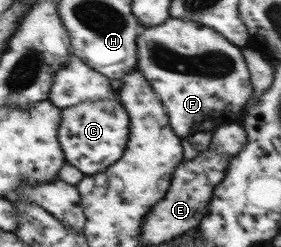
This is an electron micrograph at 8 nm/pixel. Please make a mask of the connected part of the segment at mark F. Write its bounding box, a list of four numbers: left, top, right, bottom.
[136,17,254,138]

